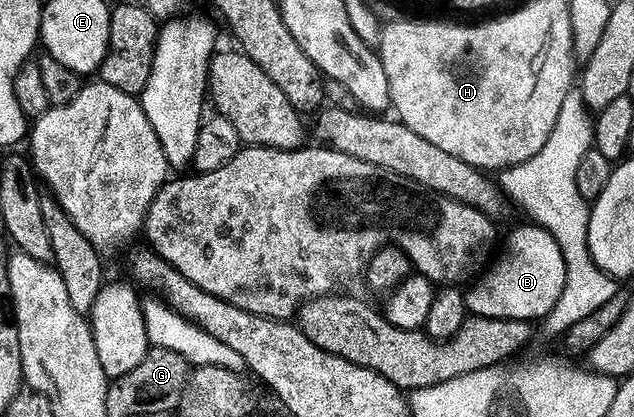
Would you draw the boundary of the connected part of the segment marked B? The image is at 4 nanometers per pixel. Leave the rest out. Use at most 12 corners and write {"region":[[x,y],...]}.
{"region":[[530,222],[465,293],[475,316],[534,322],[566,281],[551,232]]}

